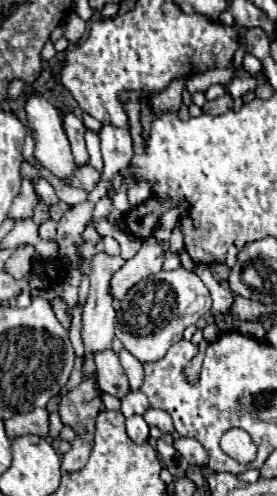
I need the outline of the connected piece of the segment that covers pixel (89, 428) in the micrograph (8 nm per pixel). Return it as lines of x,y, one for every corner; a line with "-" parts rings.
95,375
91,377
85,377
75,389
71,391
61,391
61,399
59,399
59,405
57,405
57,411
59,411
59,417
63,421
63,425
71,427
75,431
75,439
71,441
71,449
63,455
61,459
61,471
67,473
67,471
79,471
87,459
89,459
89,453
93,449
93,433
95,433
95,419
97,415
101,413
101,409
105,409
103,401
101,401
101,389
97,387
95,383

